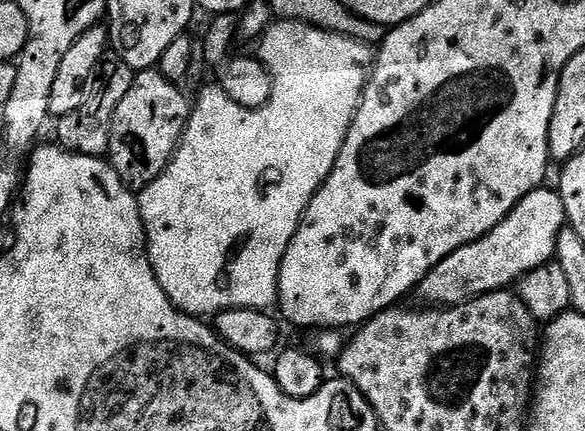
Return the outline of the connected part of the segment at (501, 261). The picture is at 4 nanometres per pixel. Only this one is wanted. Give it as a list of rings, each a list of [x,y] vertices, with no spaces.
[[[550,186],[539,187],[533,193],[529,193],[520,201],[485,237],[449,253],[449,257],[441,260],[436,267],[432,267],[430,273],[424,277],[417,288],[417,295],[424,299],[424,304],[430,305],[435,309],[444,307],[460,307],[463,303],[468,303],[471,299],[476,299],[478,295],[488,295],[494,291],[501,291],[518,284],[519,278],[541,265],[552,262],[555,258],[557,241],[559,234],[568,226],[565,205],[561,201],[558,190],[549,189]]]

